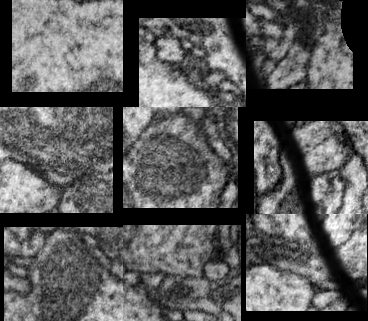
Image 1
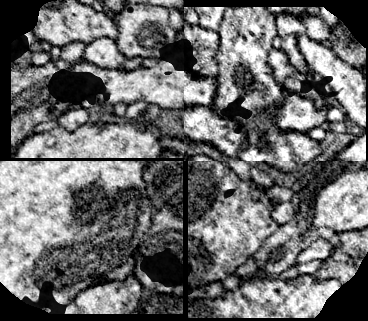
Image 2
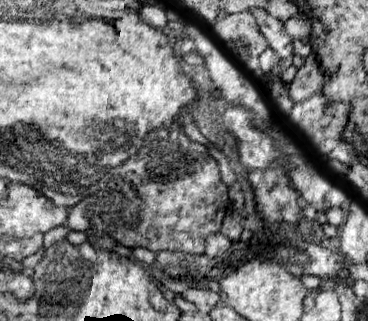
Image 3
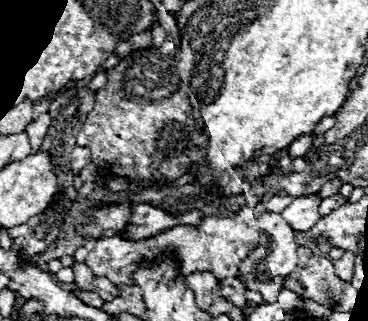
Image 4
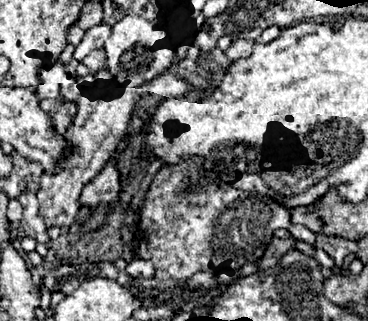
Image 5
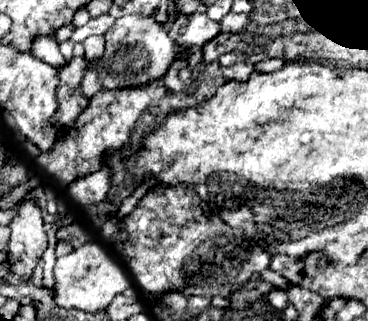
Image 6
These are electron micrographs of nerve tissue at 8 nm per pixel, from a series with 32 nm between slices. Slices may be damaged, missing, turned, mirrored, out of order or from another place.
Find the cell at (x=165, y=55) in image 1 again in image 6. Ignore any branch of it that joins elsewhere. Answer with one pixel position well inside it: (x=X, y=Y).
(x=240, y=71)

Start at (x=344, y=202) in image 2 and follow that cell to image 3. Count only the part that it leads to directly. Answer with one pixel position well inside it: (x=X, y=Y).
(x=268, y=298)

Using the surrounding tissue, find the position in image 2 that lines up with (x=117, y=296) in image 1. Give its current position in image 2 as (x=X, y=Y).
(x=233, y=304)

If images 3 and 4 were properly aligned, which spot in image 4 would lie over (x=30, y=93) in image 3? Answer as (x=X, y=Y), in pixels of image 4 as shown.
(x=299, y=21)

